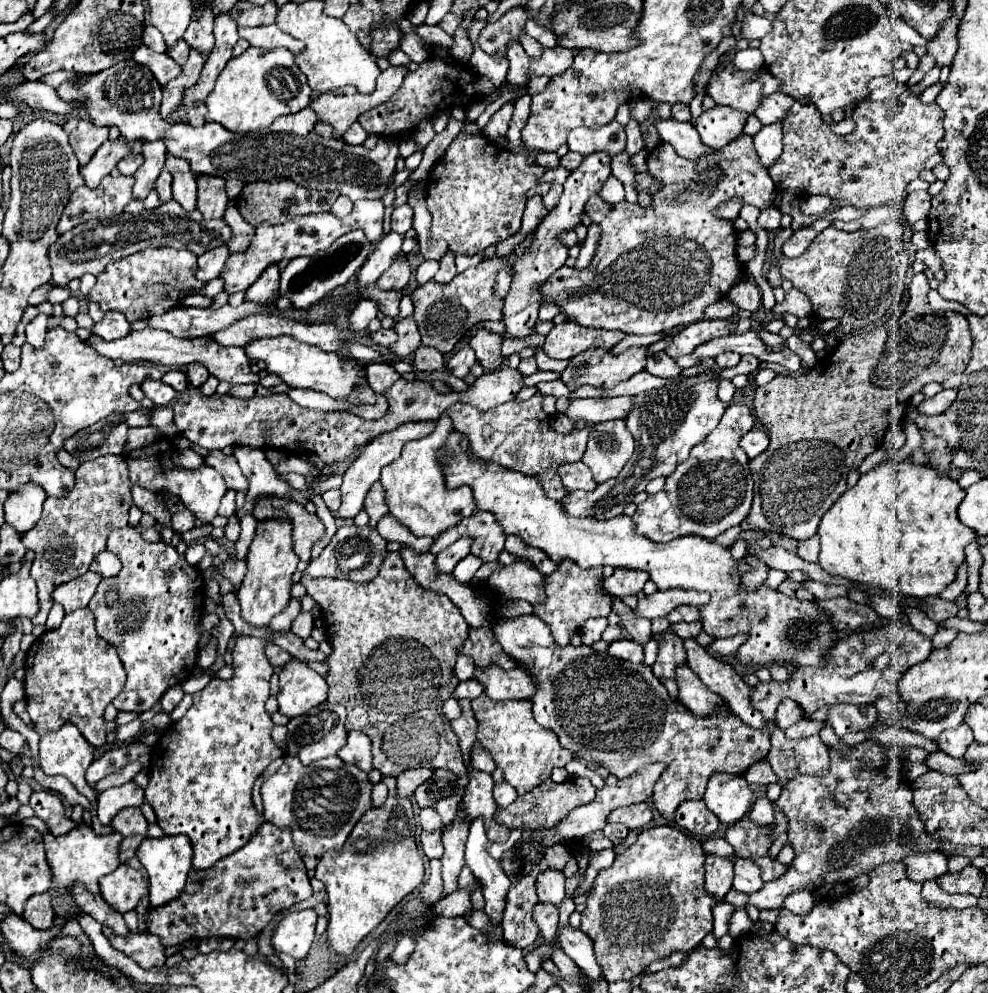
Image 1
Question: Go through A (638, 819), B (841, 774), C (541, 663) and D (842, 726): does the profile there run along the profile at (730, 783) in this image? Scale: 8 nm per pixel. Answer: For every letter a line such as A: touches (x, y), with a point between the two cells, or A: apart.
A: apart
B: apart
C: touches (715, 773)
D: apart

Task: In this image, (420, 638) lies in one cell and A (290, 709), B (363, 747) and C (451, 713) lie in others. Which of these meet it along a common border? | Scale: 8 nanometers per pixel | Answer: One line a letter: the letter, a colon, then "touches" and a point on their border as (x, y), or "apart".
A: touches (328, 688)
B: touches (370, 743)
C: touches (441, 709)

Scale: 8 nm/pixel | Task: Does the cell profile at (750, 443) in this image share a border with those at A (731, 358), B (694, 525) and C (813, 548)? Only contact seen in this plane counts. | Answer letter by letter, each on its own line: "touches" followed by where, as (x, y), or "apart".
A: apart
B: touches (741, 447)
C: apart

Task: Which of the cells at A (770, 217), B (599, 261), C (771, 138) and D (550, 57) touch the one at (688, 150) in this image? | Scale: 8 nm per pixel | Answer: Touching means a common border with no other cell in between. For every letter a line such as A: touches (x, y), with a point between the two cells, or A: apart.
A: apart
B: touches (682, 156)
C: apart
D: apart

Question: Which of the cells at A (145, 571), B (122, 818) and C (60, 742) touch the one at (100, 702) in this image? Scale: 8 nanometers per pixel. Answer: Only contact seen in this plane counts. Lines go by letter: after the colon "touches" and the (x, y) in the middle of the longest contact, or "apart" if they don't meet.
A: touches (115, 650)
B: apart
C: touches (77, 728)

